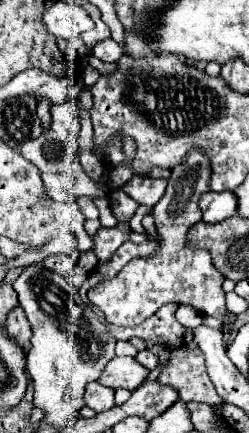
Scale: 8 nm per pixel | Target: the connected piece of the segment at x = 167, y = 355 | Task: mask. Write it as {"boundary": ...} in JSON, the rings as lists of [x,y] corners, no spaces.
{"boundary":[[[168,302],[164,304],[164,308],[160,308],[156,314],[152,314],[148,320],[144,320],[140,326],[134,326],[134,328],[110,328],[110,334],[116,338],[116,340],[130,340],[132,336],[138,336],[142,340],[146,340],[146,350],[150,350],[154,356],[158,356],[158,366],[160,366],[160,376],[158,376],[158,382],[162,386],[172,386],[182,400],[186,402],[202,402],[202,404],[220,404],[220,396],[216,394],[216,390],[212,388],[212,382],[208,380],[208,374],[206,374],[206,368],[204,368],[204,358],[200,356],[200,350],[196,348],[194,340],[192,340],[192,330],[182,326],[176,318],[174,318],[174,312],[176,312],[178,304],[176,302]]]}

